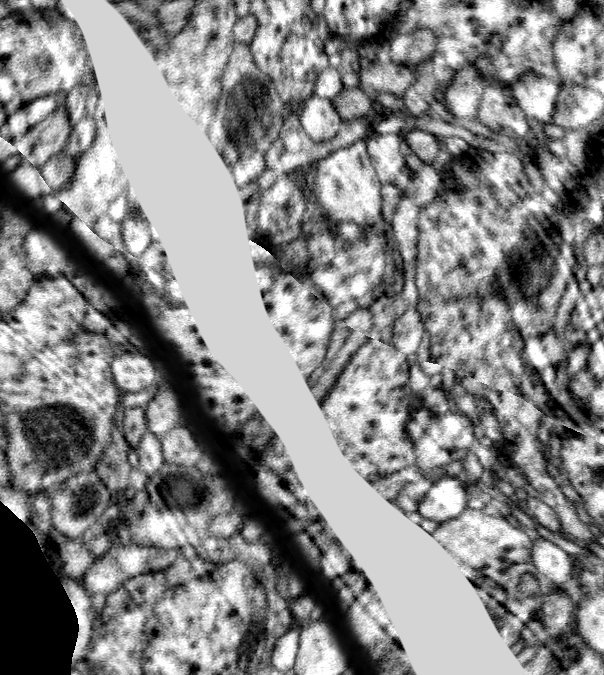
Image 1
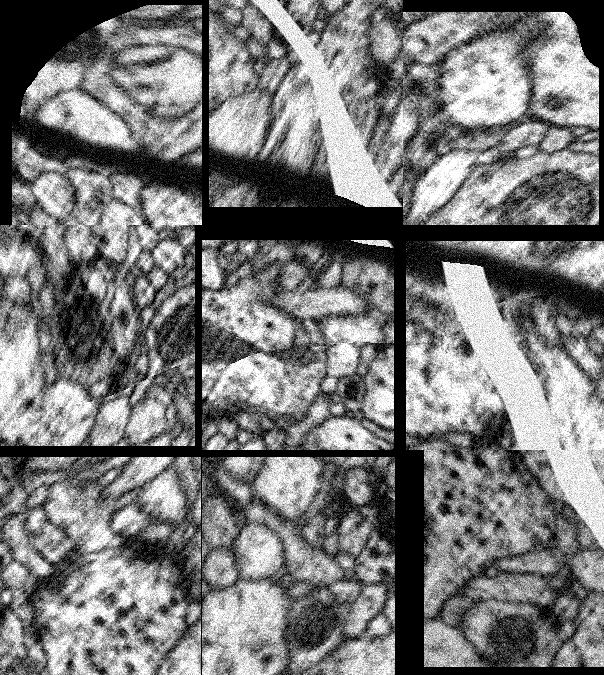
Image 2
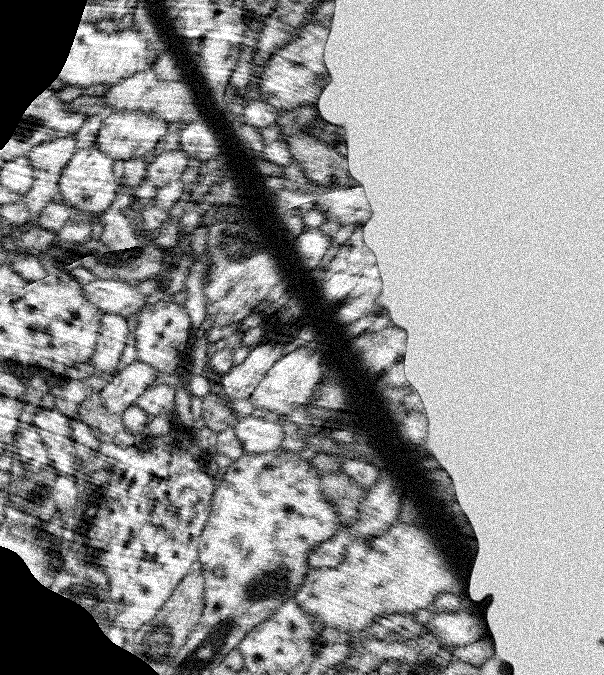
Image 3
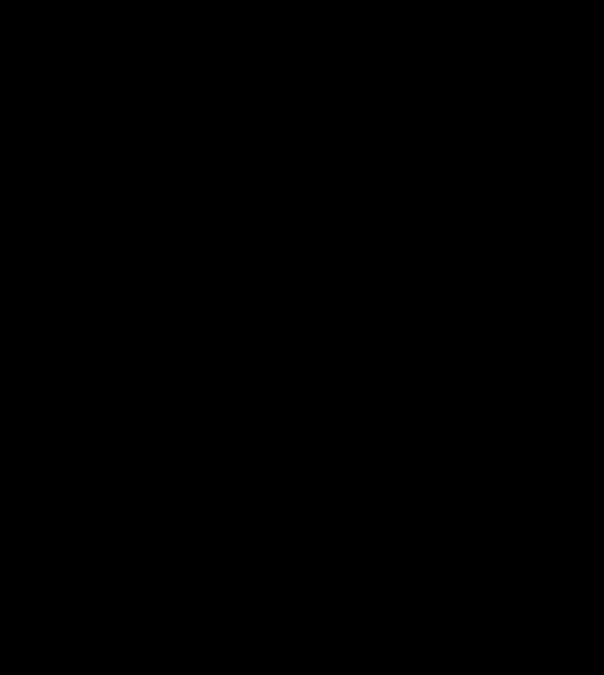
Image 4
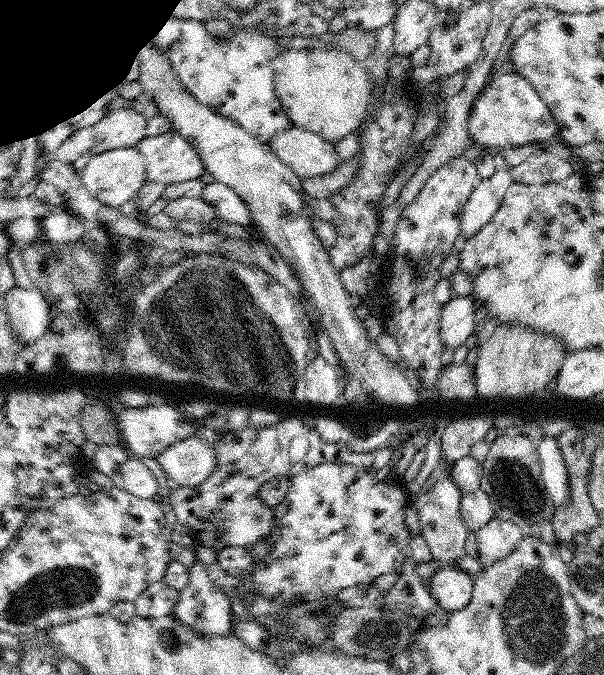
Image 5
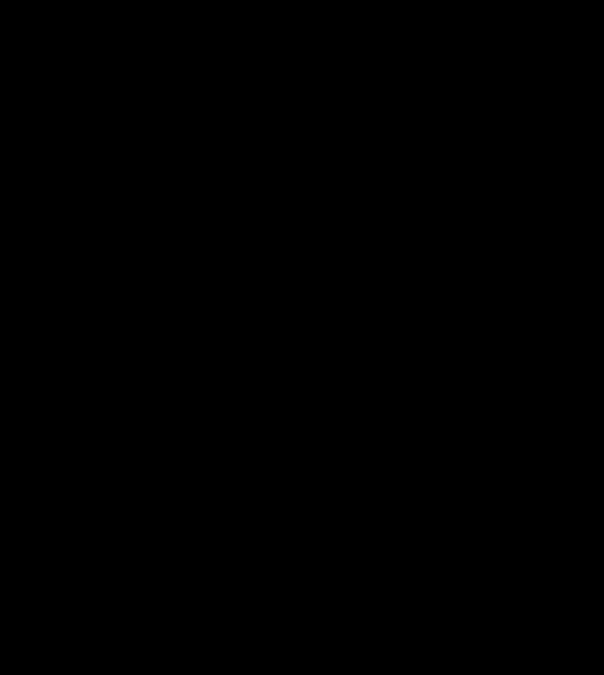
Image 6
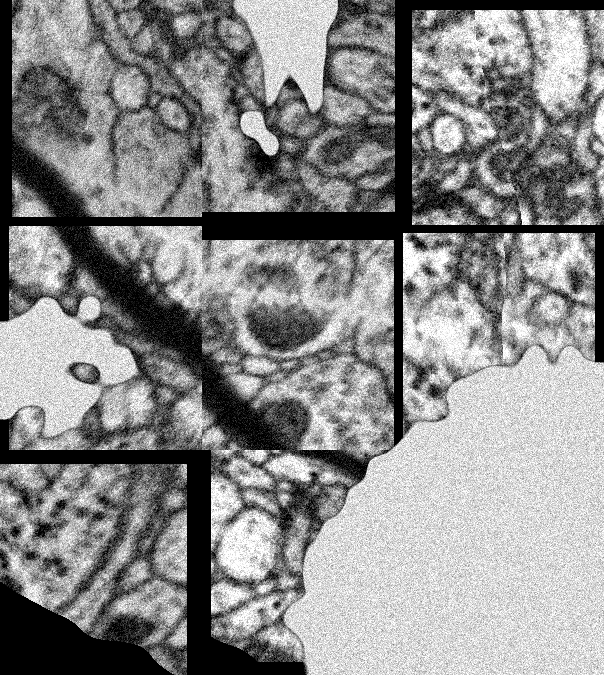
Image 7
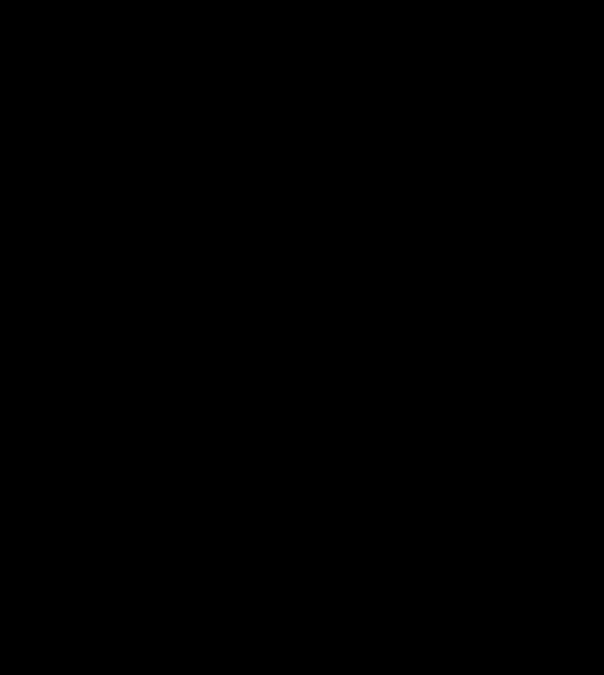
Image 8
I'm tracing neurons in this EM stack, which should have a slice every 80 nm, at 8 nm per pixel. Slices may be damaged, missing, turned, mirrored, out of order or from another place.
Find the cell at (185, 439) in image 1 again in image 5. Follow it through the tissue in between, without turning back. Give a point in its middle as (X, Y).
(477, 508)

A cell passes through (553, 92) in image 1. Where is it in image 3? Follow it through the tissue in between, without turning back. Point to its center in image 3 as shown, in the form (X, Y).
(113, 333)

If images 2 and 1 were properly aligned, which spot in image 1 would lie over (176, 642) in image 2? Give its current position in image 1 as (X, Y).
(316, 2)

